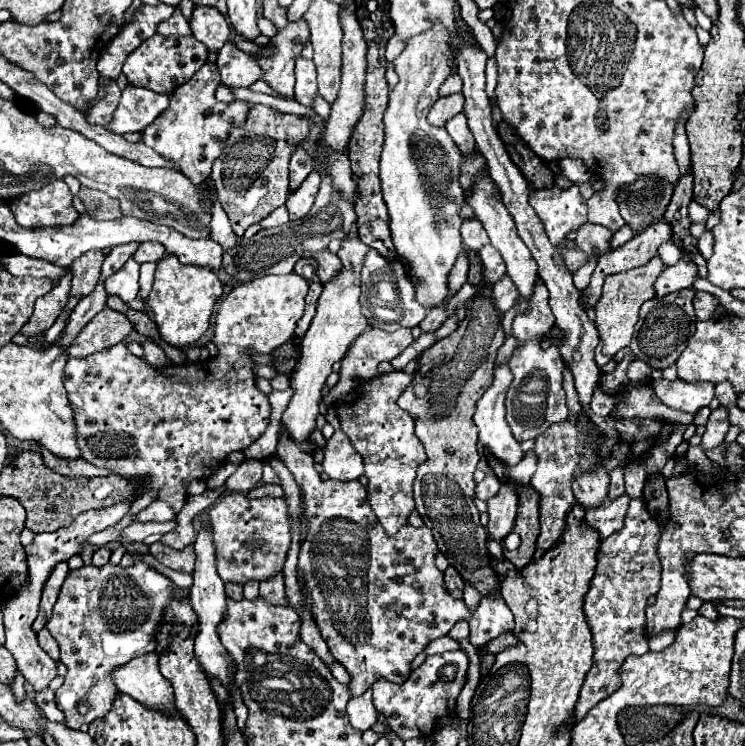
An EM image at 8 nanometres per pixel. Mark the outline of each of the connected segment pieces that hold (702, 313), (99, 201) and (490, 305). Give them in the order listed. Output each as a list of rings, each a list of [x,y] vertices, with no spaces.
[[[695,291],[693,305],[695,305],[697,319],[699,319],[699,321],[705,321],[705,319],[711,319],[713,311],[715,311],[715,309],[717,309],[717,305],[719,305],[719,299],[717,299],[715,295],[711,295],[711,293]]]
[[[81,187],[77,195],[83,201],[87,215],[91,215],[91,217],[95,217],[99,221],[115,221],[115,219],[121,217],[119,201],[115,201],[109,195],[105,195],[103,191]]]
[[[467,251],[469,259],[469,283],[479,291],[467,301],[465,321],[459,323],[455,333],[439,339],[433,347],[425,349],[415,371],[415,381],[399,397],[401,409],[415,413],[415,433],[425,447],[427,461],[419,465],[413,487],[417,513],[425,525],[433,531],[439,551],[459,571],[463,581],[473,585],[481,595],[499,593],[501,579],[493,573],[491,557],[487,551],[487,531],[479,521],[479,511],[473,503],[475,495],[475,467],[477,453],[477,427],[473,425],[473,413],[477,401],[491,387],[497,349],[505,341],[501,327],[503,313],[495,309],[491,285],[483,283],[483,265],[475,251]]]

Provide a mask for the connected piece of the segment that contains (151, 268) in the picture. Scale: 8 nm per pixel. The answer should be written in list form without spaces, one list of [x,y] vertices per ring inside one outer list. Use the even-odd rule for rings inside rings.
[[[143,263],[141,265],[141,289],[139,289],[139,299],[147,299],[151,285],[153,285],[153,273],[155,273],[155,263]]]

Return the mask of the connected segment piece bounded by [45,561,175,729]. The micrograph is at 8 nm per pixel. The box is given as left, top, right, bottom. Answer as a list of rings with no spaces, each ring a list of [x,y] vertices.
[[[137,561],[131,567],[121,567],[121,565],[85,565],[77,571],[69,571],[59,599],[53,607],[53,617],[47,621],[47,629],[55,637],[61,649],[61,663],[67,667],[65,683],[55,691],[55,701],[57,707],[65,713],[67,725],[71,729],[81,729],[83,725],[89,725],[96,719],[102,718],[109,713],[115,697],[119,695],[111,673],[125,665],[127,661],[143,655],[143,653],[155,653],[155,633],[159,629],[159,621],[163,617],[163,609],[171,603],[173,595],[173,581],[153,569],[151,565]]]

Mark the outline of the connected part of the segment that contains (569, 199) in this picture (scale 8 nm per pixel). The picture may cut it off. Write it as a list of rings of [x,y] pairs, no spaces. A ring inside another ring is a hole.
[[[553,185],[551,189],[535,189],[531,191],[529,195],[529,203],[531,207],[539,213],[543,225],[545,225],[545,231],[547,231],[547,237],[549,241],[559,249],[559,253],[563,255],[567,267],[571,273],[575,273],[581,265],[585,265],[585,255],[583,251],[579,251],[569,239],[567,239],[567,233],[579,229],[585,221],[587,221],[587,203],[585,199],[581,197],[579,193],[579,187],[577,185],[571,185],[569,189],[561,189],[557,185]],[[537,193],[545,193],[545,195],[537,195]]]

